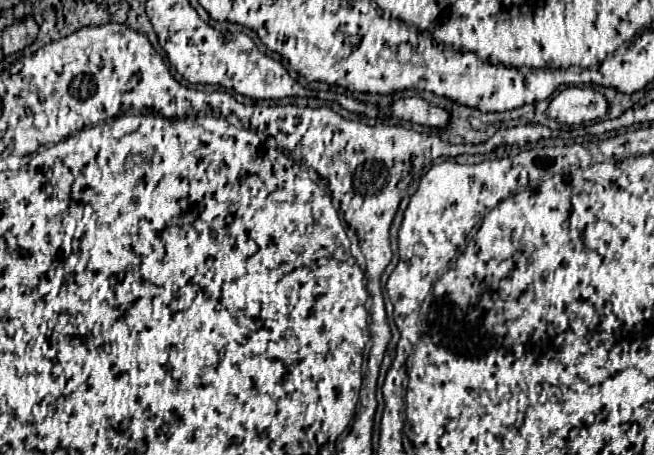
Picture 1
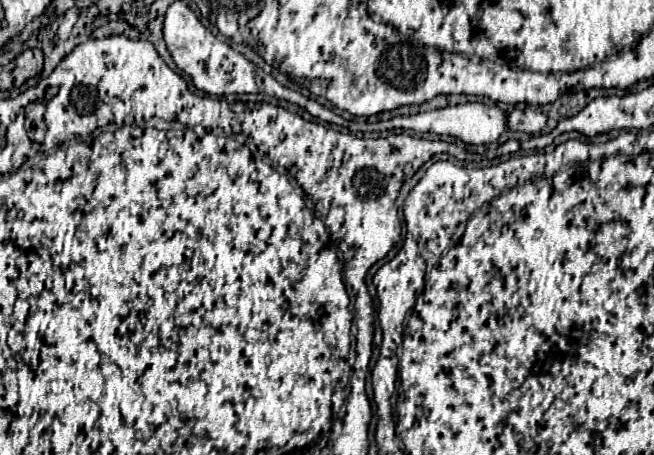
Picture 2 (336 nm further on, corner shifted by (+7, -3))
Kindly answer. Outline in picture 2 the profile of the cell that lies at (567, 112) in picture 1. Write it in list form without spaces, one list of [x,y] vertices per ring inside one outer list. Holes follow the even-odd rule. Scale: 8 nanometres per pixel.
[[[516,107],[508,115],[508,129],[510,131],[524,131],[528,135],[540,135],[540,131],[546,127],[548,115],[534,107]]]

